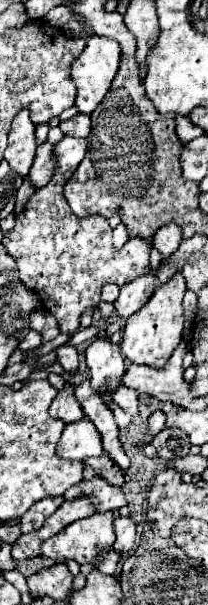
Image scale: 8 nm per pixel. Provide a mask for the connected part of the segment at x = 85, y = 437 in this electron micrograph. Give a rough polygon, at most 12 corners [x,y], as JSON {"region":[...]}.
{"region":[[88,419],[68,423],[56,455],[86,461],[102,453],[100,433]]}

